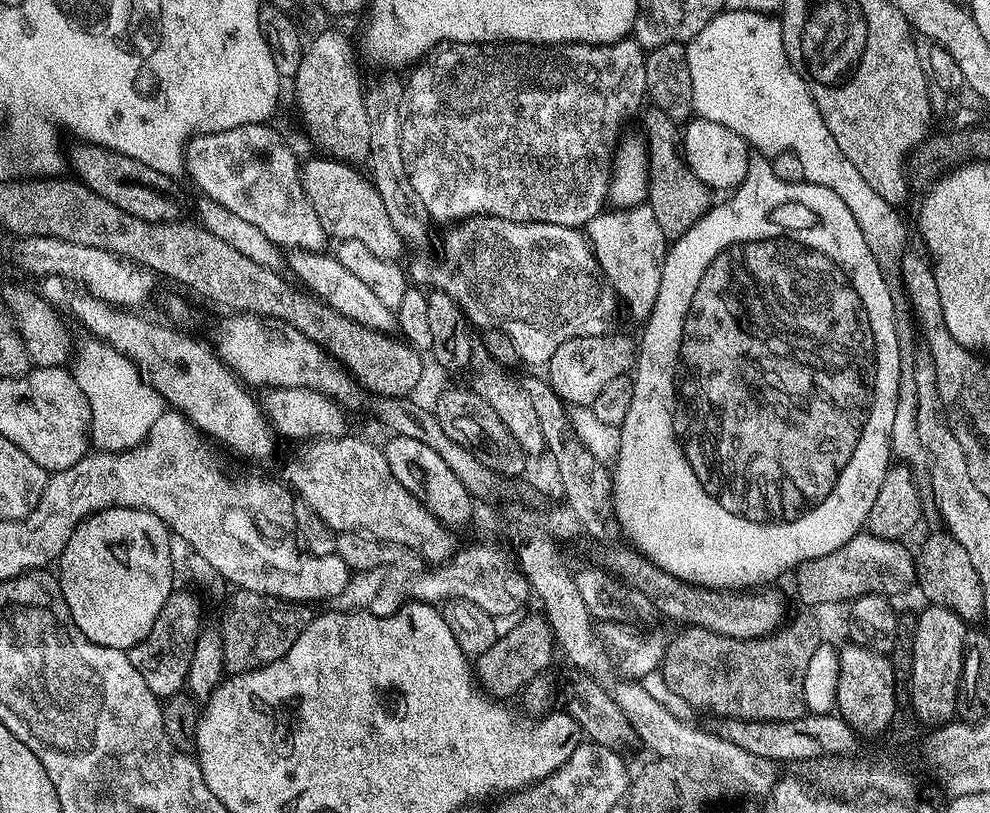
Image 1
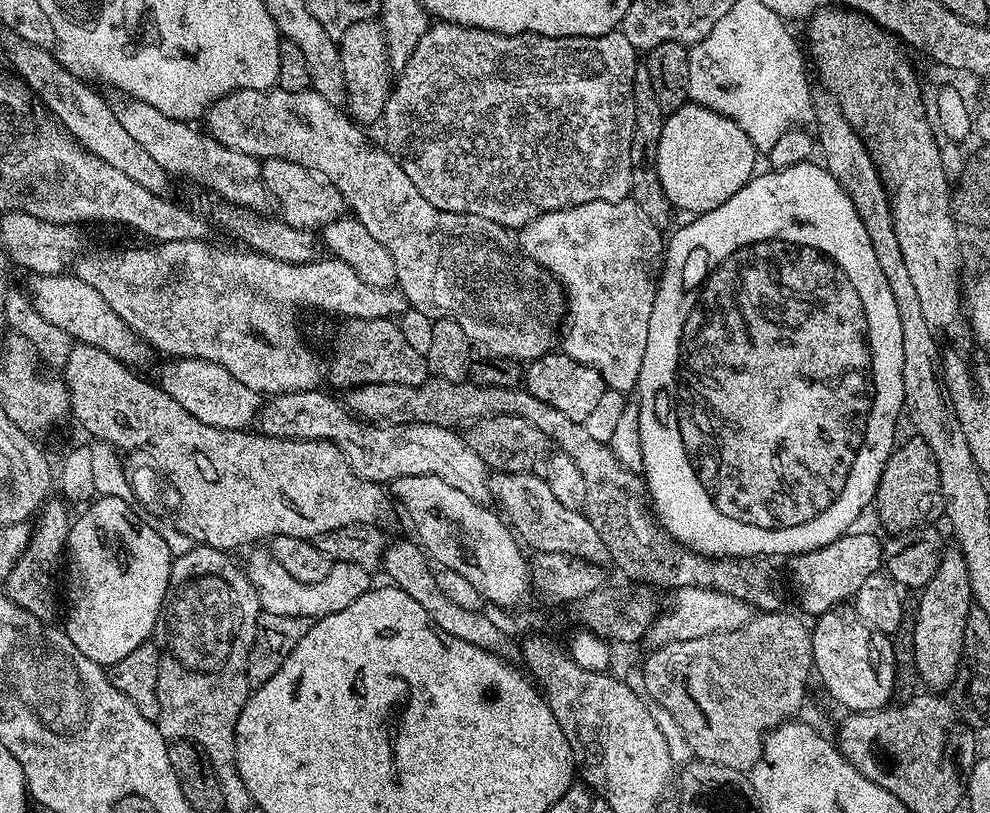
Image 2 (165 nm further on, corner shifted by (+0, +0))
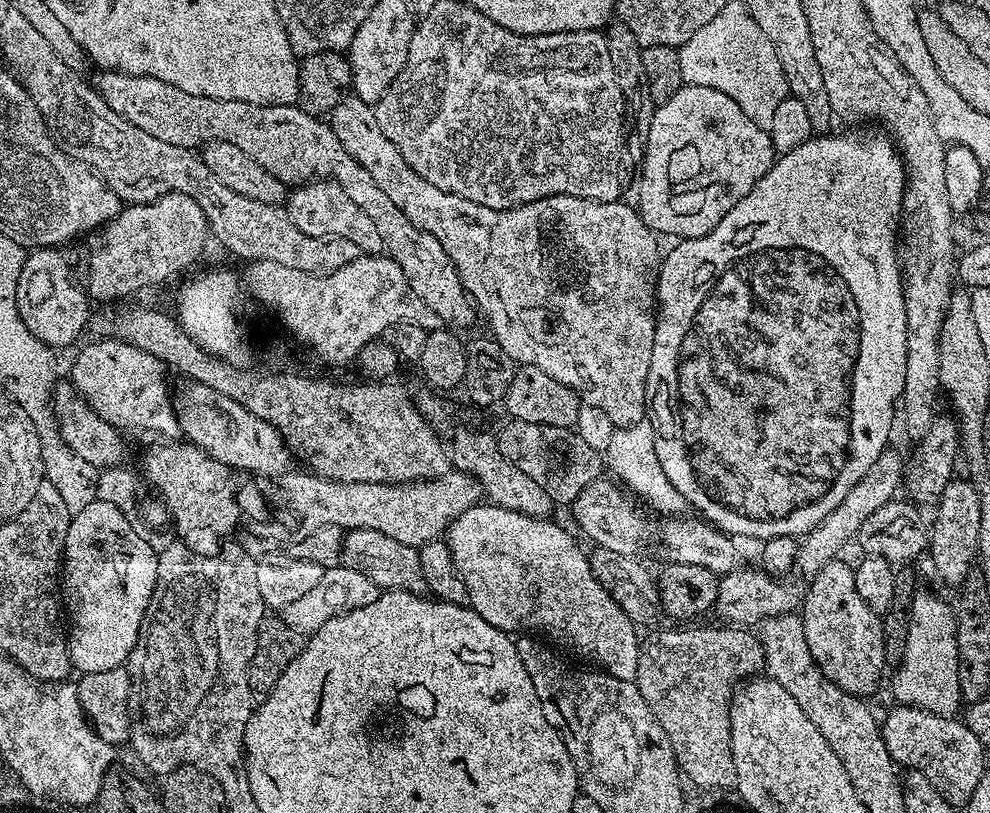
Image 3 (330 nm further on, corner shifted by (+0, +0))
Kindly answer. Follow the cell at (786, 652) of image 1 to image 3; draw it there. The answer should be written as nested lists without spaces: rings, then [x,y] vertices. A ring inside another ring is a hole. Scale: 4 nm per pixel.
[[[674,626],[669,632],[660,632],[653,638],[649,644],[645,643],[640,650],[638,658],[638,674],[634,683],[638,686],[638,690],[642,694],[642,698],[646,698],[646,702],[650,706],[650,710],[654,714],[654,718],[662,726],[662,730],[666,730],[666,738],[670,738],[670,746],[674,750],[674,758],[676,765],[680,767],[681,773],[685,777],[688,776],[699,787],[704,790],[728,790],[736,783],[736,762],[732,753],[732,735],[730,734],[730,714],[732,713],[732,697],[741,682],[747,681],[749,678],[756,678],[765,671],[766,663],[764,656],[764,648],[761,644],[761,637],[754,634],[751,636],[749,629],[744,626],[720,626],[724,628],[682,628],[686,626]]]

